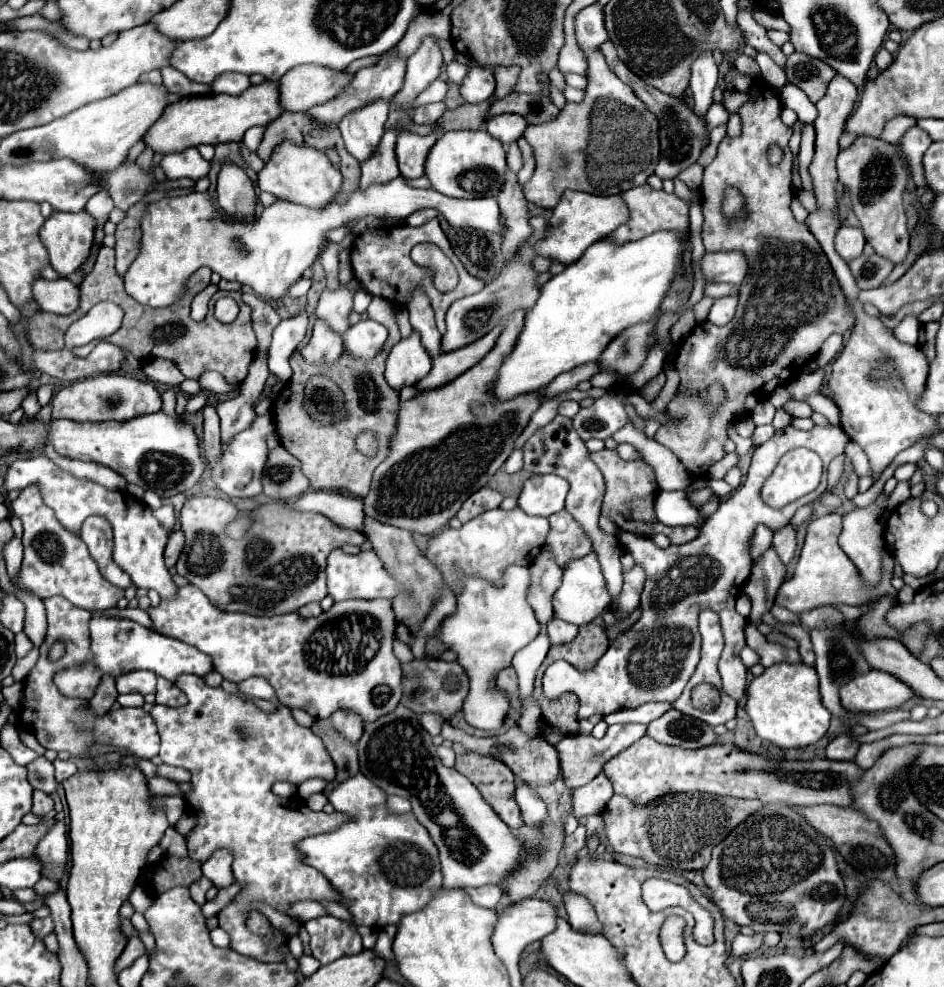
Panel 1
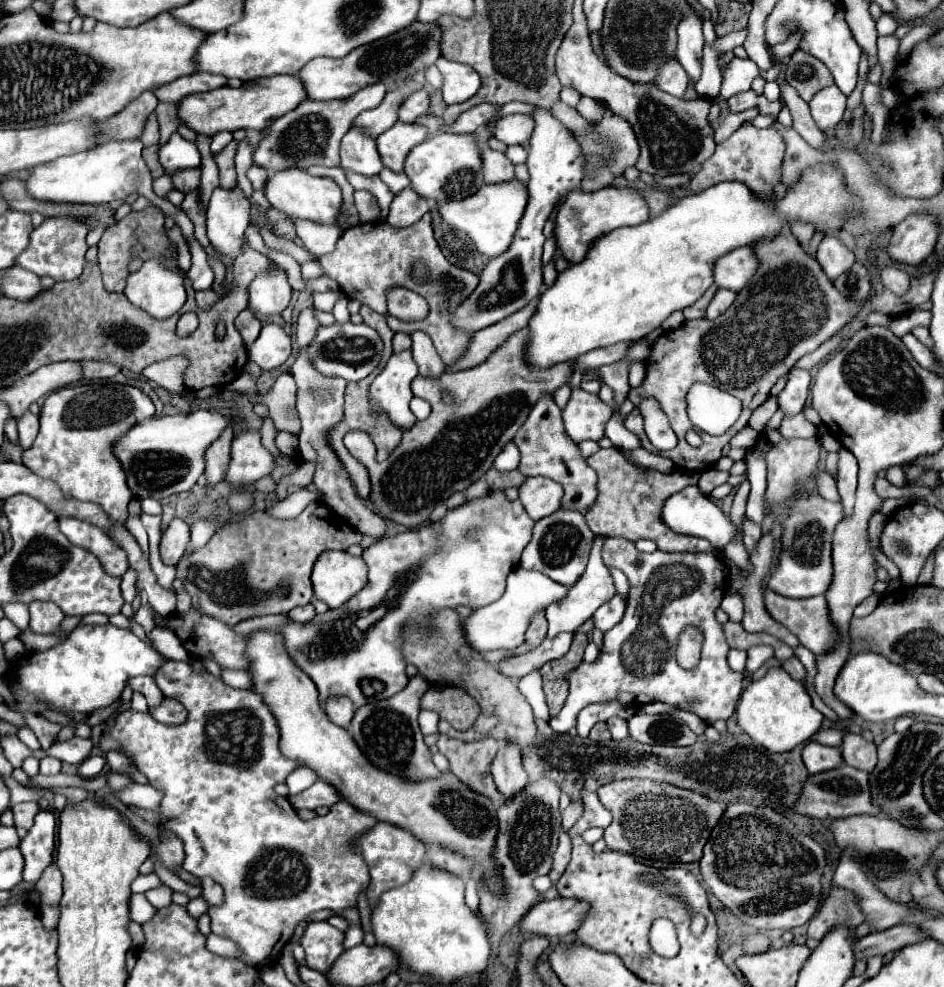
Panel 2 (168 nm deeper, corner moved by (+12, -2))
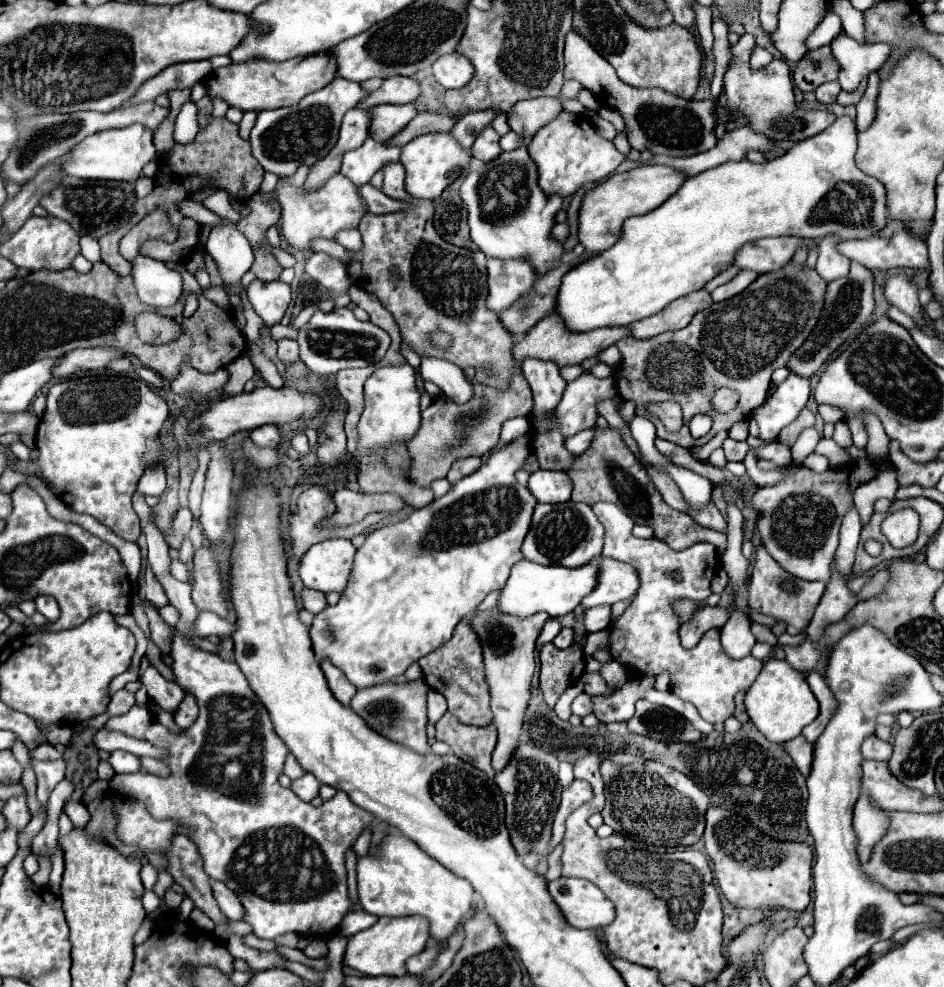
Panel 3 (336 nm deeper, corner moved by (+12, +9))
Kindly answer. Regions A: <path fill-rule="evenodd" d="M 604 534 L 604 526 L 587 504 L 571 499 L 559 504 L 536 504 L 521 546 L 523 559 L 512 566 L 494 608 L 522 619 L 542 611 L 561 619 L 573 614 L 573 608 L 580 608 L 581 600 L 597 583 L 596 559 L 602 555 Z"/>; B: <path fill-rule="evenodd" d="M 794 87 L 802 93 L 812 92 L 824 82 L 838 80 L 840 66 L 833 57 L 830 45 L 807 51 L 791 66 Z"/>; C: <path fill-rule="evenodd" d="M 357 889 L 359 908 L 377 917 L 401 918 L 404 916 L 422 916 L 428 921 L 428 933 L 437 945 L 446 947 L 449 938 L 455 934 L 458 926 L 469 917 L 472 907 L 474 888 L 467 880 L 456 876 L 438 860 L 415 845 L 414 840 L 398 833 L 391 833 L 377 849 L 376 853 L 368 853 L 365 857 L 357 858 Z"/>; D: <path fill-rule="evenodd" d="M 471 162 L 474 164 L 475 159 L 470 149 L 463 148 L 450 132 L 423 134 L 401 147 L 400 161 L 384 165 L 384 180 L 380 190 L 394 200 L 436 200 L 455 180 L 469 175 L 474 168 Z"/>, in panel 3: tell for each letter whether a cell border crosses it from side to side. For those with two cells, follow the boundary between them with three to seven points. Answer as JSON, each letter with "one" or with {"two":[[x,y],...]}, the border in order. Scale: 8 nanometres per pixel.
{"A":{"two":[[523,559],[543,565],[563,565],[570,568],[595,561]]},"B":"one","C":"one","D":{"two":[[400,161],[405,173],[404,188],[412,197]]}}

